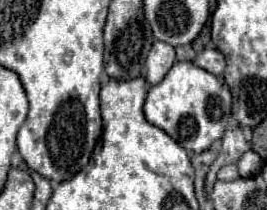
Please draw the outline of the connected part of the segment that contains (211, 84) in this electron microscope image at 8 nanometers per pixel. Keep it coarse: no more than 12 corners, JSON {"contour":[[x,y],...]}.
{"contour":[[191,61],[153,85],[145,117],[187,151],[229,125],[231,91]]}

